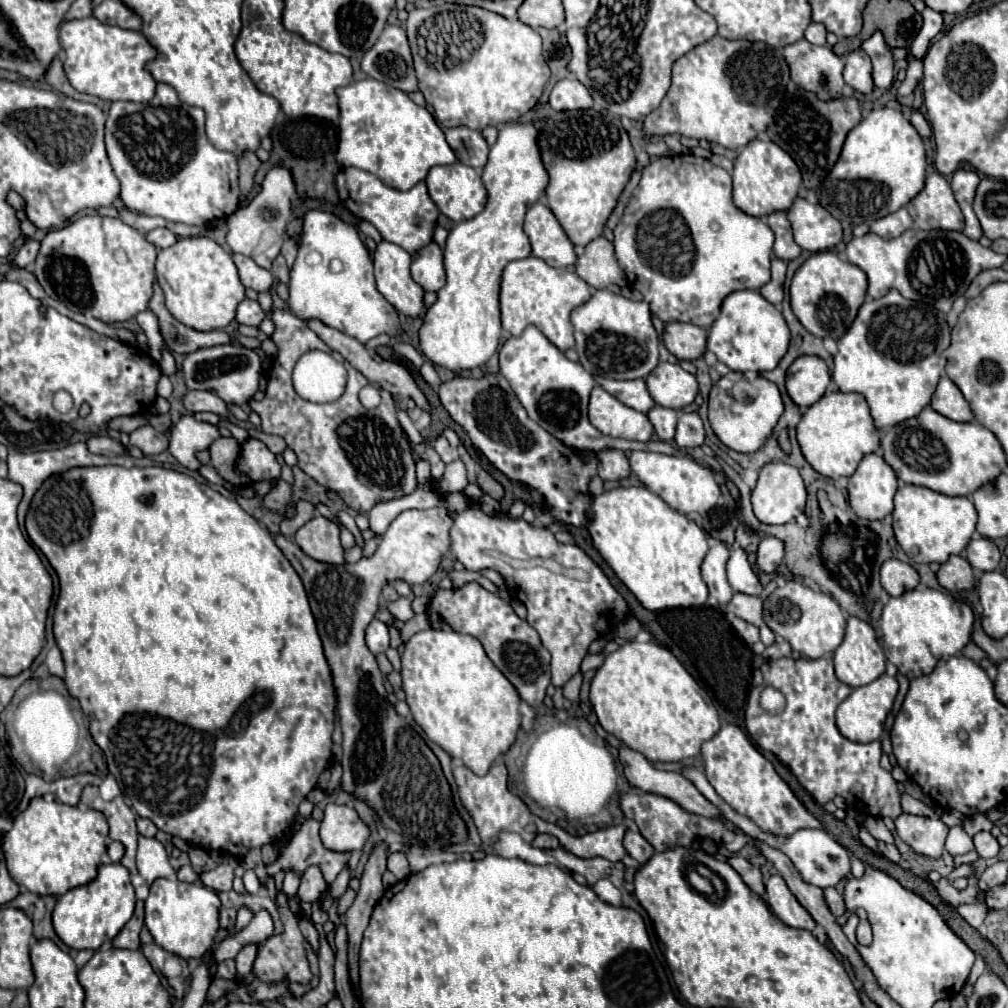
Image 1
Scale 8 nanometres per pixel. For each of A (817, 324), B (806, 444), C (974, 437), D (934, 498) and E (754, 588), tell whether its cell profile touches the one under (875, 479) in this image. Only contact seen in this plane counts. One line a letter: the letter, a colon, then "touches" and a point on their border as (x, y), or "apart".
A: apart
B: touches (860, 461)
C: touches (890, 466)
D: touches (893, 498)
E: apart

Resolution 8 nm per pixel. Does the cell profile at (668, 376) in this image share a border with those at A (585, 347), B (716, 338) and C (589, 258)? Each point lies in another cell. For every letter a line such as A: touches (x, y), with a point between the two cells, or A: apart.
A: touches (652, 369)
B: apart
C: apart

